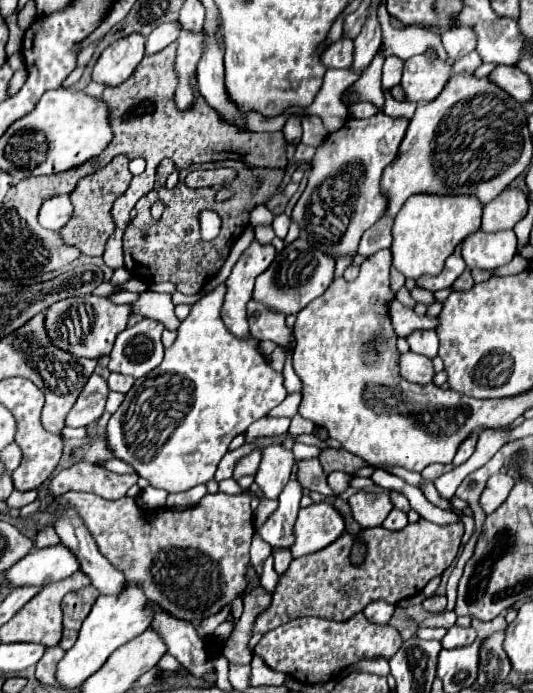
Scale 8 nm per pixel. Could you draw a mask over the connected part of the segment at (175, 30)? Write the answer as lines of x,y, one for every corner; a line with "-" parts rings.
175,21
159,25
159,27
147,37
147,47
145,47
145,49
147,49
147,55
153,55
153,53
165,49
167,45
171,45
171,43
179,37
179,31
181,31
181,27
179,27
179,23
175,23

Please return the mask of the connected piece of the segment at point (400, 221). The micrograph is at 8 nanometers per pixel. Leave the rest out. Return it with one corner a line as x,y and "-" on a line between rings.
419,193
409,197
395,217
391,245
393,265
411,279
419,279
425,273
439,275
445,259
457,249
457,245
481,227
481,209
483,205
473,195

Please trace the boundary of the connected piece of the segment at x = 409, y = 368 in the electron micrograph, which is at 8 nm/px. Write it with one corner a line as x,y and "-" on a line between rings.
409,351
409,353
401,355
401,375
407,381
427,385
427,383
433,383
435,369
433,369
433,363
429,357

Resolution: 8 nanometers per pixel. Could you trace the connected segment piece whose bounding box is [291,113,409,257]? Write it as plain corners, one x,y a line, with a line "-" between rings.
377,113
369,119
347,119
347,123
339,131
327,135
323,145
317,147
317,153
313,157
313,169
309,171
307,189
297,201
291,215
291,219
299,223
299,229
301,229
299,237
309,237
315,249
321,249
333,257
357,253
361,235
377,219
381,219
387,209
387,197
381,191
381,175
383,175
383,169
395,159
399,145
405,137
407,125
409,125
407,119
391,119
385,113

